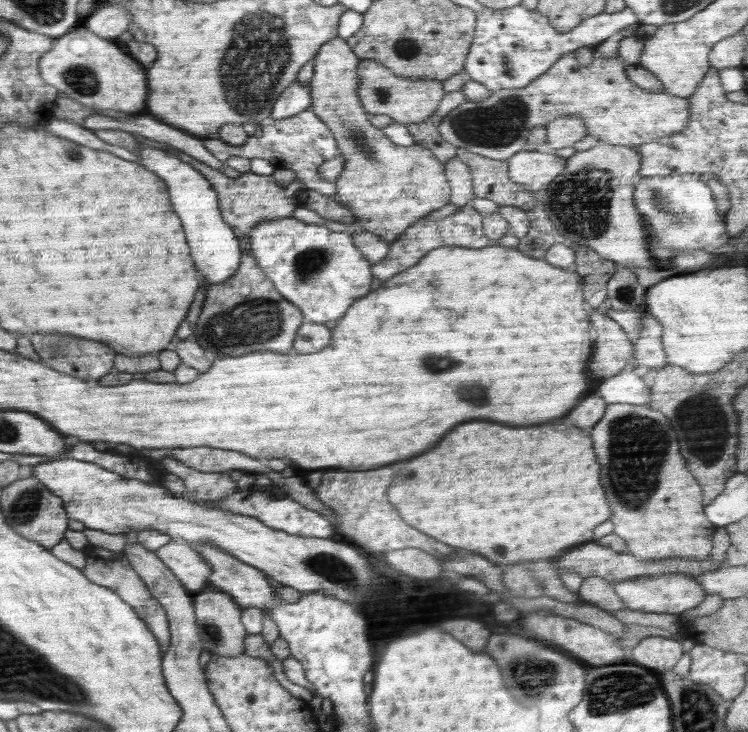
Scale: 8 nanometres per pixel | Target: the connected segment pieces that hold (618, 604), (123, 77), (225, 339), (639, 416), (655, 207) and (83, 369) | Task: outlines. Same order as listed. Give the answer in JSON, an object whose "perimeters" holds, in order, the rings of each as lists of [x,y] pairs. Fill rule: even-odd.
{"perimeters":[[[[602,576],[584,578],[582,586],[577,591],[586,603],[595,605],[611,614],[618,610],[627,610],[622,599],[614,591],[614,585]]],[[[81,23],[78,28],[54,39],[49,52],[40,61],[41,77],[84,106],[98,112],[138,112],[144,110],[144,70],[138,62],[126,56],[114,41],[96,36]]],[[[249,244],[249,252],[242,252],[242,260],[240,260],[240,267],[238,271],[230,276],[228,280],[218,284],[211,284],[208,286],[206,292],[206,302],[203,302],[204,308],[200,312],[196,324],[196,340],[206,352],[213,350],[215,354],[220,354],[217,358],[223,356],[242,356],[251,352],[258,351],[274,351],[277,353],[292,352],[298,328],[303,323],[303,313],[301,310],[290,301],[286,300],[282,293],[276,290],[271,280],[258,267],[258,262],[254,258],[252,244]],[[242,286],[250,286],[250,292],[243,296],[240,292]]],[[[608,404],[605,412],[592,430],[592,440],[602,466],[600,476],[612,512],[613,534],[620,536],[627,544],[627,551],[640,560],[677,557],[704,560],[709,557],[717,527],[705,515],[703,491],[679,453],[678,439],[668,418],[644,404]]],[[[698,174],[656,175],[636,181],[634,202],[638,212],[645,217],[648,226],[664,247],[678,249],[678,252],[706,250],[718,253],[725,249],[731,236],[726,232],[726,214],[718,212],[718,204],[712,200],[710,188],[700,180]]],[[[40,334],[30,336],[30,340],[36,354],[42,359],[45,366],[92,384],[96,382],[96,378],[106,376],[114,367],[112,366],[114,350],[104,346],[104,344],[100,344],[100,342],[82,340],[82,338],[70,338],[70,336],[40,336]]]]}

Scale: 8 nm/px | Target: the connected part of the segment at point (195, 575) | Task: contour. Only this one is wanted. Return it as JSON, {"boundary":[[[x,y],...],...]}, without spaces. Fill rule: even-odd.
{"boundary":[[[171,542],[155,553],[188,592],[200,592],[206,588],[212,568],[189,544]]]}

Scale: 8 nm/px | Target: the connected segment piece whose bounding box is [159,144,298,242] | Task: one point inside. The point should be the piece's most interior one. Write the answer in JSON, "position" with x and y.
{"position":[244,201]}

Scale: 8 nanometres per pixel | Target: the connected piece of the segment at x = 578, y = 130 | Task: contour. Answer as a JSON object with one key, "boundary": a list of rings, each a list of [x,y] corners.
{"boundary":[[[576,115],[558,117],[549,123],[547,129],[545,149],[550,151],[573,146],[575,142],[582,140],[589,133],[585,122]]]}

